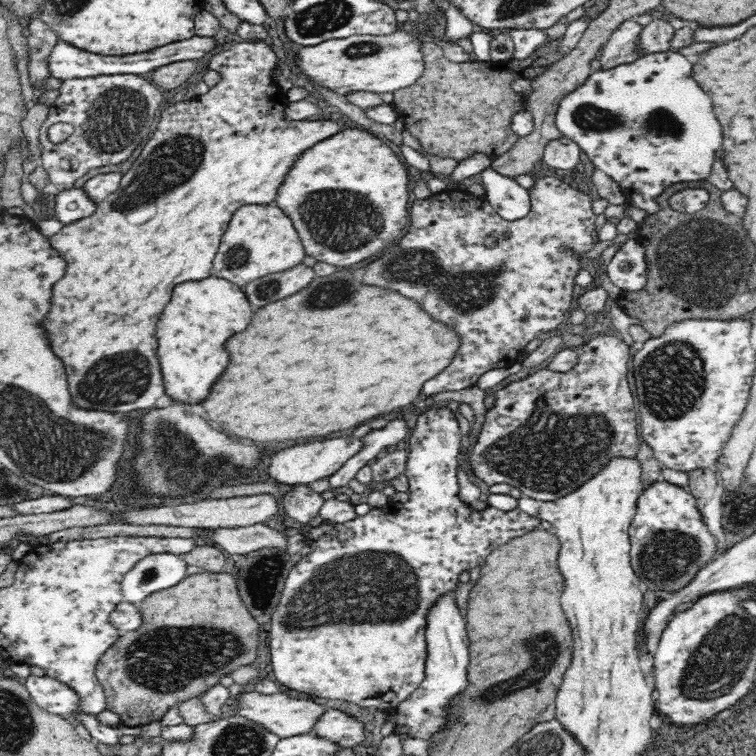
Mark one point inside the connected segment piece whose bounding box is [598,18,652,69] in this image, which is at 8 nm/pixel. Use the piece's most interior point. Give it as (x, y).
(624, 46)

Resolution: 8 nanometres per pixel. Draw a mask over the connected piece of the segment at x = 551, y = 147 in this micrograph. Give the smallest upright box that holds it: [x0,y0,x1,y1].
[543,136,581,174]

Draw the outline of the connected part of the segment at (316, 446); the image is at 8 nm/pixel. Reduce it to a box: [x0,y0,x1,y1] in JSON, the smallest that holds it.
[268,436,366,482]

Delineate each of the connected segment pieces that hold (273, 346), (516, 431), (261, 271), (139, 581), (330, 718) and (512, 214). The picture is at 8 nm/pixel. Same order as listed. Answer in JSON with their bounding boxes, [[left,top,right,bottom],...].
[[204,268,462,442],[470,331,640,502],[214,204,306,286],[121,554,187,604],[312,709,368,749],[480,166,532,221]]

